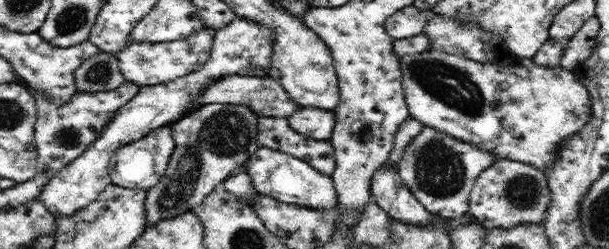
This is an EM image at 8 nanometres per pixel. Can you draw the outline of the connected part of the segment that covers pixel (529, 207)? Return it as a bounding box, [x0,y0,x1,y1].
[467,158,551,230]

